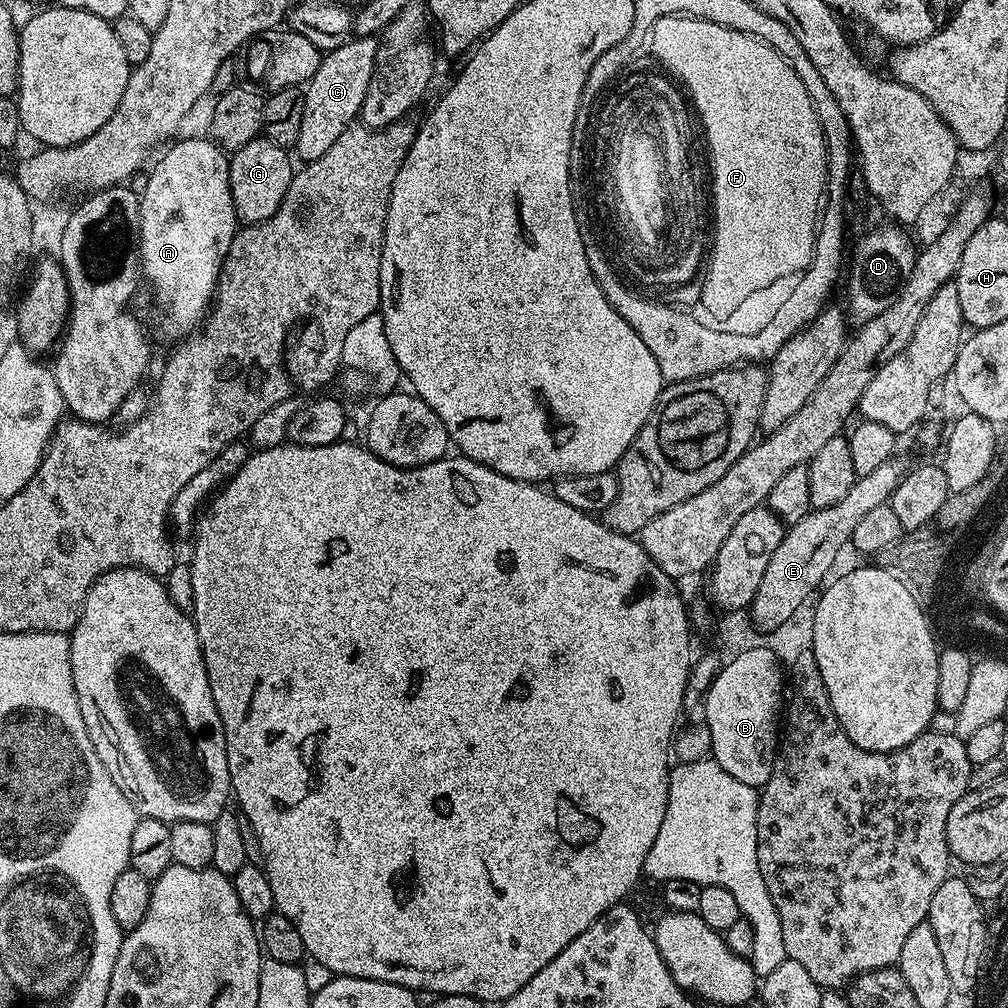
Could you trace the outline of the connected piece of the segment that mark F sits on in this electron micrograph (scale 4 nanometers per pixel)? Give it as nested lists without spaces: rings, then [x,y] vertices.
[[[663,16],[658,18],[658,22],[654,22],[652,27],[651,48],[653,54],[669,68],[667,71],[681,85],[684,83],[688,87],[688,92],[692,95],[693,102],[696,103],[696,112],[700,115],[701,122],[704,123],[704,132],[708,135],[708,148],[712,151],[712,200],[716,203],[716,241],[712,244],[712,261],[708,264],[708,273],[702,277],[702,283],[708,287],[708,290],[712,290],[712,296],[698,296],[699,303],[706,316],[715,321],[722,318],[724,314],[732,314],[732,316],[740,316],[740,320],[744,320],[746,324],[761,325],[764,315],[768,311],[768,305],[774,305],[774,296],[770,297],[766,303],[761,299],[762,290],[768,290],[772,286],[790,286],[789,281],[806,271],[812,261],[812,251],[816,245],[818,217],[821,215],[822,201],[825,199],[828,187],[828,147],[824,141],[824,131],[820,125],[816,108],[812,105],[810,94],[806,94],[806,86],[802,86],[802,78],[798,78],[798,74],[794,74],[788,61],[779,52],[775,52],[771,44],[764,44],[758,38],[747,36],[739,28],[718,26],[714,22],[696,20],[693,16]]]

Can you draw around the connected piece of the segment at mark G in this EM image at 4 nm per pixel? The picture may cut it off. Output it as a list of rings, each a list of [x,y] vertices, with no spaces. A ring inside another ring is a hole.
[[[257,138],[246,142],[228,161],[230,174],[230,194],[234,198],[236,219],[241,225],[257,224],[274,214],[286,198],[286,190],[294,175],[293,157],[289,149],[280,148],[273,140]],[[290,156],[290,157],[288,157]]]

